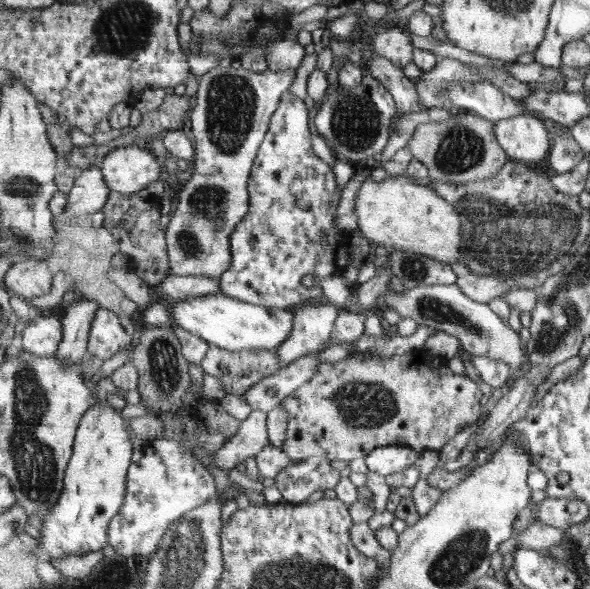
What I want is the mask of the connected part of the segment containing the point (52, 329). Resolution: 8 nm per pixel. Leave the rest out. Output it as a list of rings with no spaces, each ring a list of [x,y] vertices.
[[[40,313],[22,331],[22,348],[39,356],[53,356],[64,339],[64,326],[59,317]]]

